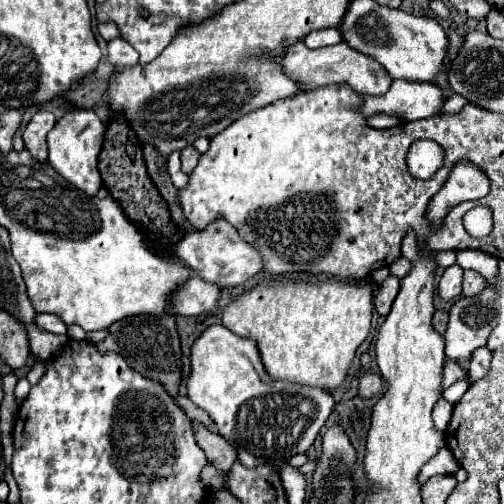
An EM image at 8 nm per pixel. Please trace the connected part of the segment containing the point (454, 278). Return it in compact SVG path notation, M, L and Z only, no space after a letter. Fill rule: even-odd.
M458 265L450 267L450 273L448 269L444 271L440 283L438 283L438 295L440 299L444 301L450 301L454 297L458 297L462 293L462 269Z

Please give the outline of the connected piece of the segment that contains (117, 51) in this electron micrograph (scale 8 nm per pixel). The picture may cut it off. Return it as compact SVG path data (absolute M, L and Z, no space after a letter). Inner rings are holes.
M116 37L108 41L108 59L114 67L126 67L138 63L138 53L130 43L126 43L122 37Z

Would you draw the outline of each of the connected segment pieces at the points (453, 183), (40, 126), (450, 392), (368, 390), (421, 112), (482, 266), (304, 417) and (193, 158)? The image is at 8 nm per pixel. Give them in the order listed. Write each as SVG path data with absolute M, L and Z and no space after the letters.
M460 161L452 167L446 183L442 185L442 189L430 199L428 207L426 207L426 217L430 227L438 227L444 221L444 215L456 207L458 203L462 203L464 199L476 201L484 195L488 195L490 191L490 181L486 177L486 173L482 173L474 163L470 161Z
M38 111L30 123L26 125L22 139L26 143L26 149L38 159L38 161L46 161L46 135L48 131L54 127L56 117L50 111Z
M466 379L460 381L460 383L454 383L452 387L448 387L448 389L444 391L444 399L446 399L450 405L456 405L456 403L460 401L460 397L466 393L466 389L468 389L468 381L466 381Z
M364 373L358 383L358 395L370 399L374 395L382 395L382 379L376 373Z
M394 81L390 91L384 95L362 97L360 113L372 117L376 113L394 115L404 121L418 121L424 117L438 115L442 105L442 89L430 83L412 83L412 81Z
M460 251L458 253L458 261L456 261L462 269L474 269L478 273L482 273L490 283L496 279L498 275L498 259L484 253L484 251Z
M222 323L208 327L192 347L188 393L198 407L208 411L222 437L272 461L306 453L334 409L332 393L322 387L274 381L264 371L256 341L232 335Z
M188 145L188 147L184 147L182 151L180 151L180 159L182 159L182 171L188 175L196 165L198 165L198 157L200 157L200 153L192 147L192 145Z

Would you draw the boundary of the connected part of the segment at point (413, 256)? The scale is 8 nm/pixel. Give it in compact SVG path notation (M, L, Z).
M408 231L408 235L404 235L404 243L402 243L402 255L410 261L416 261L420 257L418 251L418 243L416 243L416 235L412 235L412 231Z

